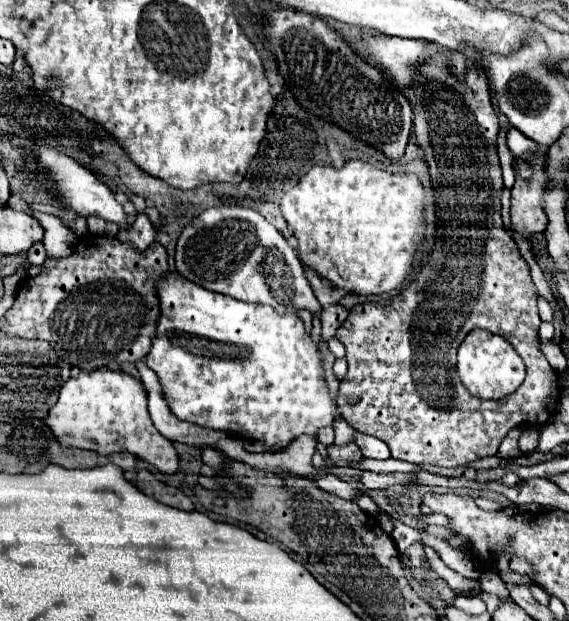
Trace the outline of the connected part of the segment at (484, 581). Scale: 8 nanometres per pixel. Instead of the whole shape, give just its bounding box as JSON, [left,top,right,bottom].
[480,572,508,596]

